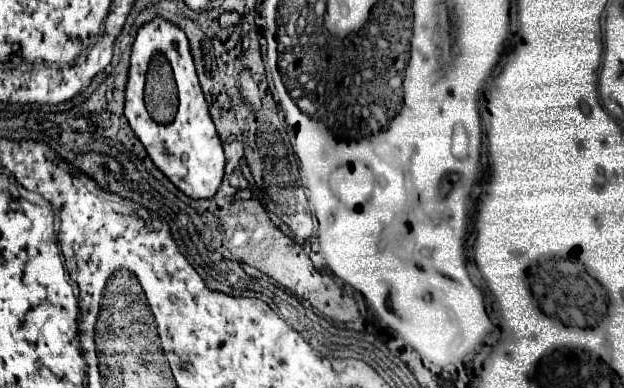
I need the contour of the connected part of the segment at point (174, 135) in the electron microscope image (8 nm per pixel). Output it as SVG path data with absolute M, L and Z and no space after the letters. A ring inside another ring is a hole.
M153 18L149 24L145 24L137 32L133 52L131 52L129 82L125 90L125 118L131 130L135 132L135 136L145 146L153 164L183 194L187 194L193 200L209 200L215 196L215 192L221 186L223 168L225 168L223 146L215 130L215 124L211 120L203 90L199 88L195 64L189 50L189 40L177 26L173 26L171 22L165 22L163 18ZM155 54L163 54L171 62L171 68L175 70L175 80L179 86L179 114L175 116L175 122L171 122L171 126L159 126L157 122L151 122L151 116L147 114L147 108L143 102L145 74L151 64L151 56Z

